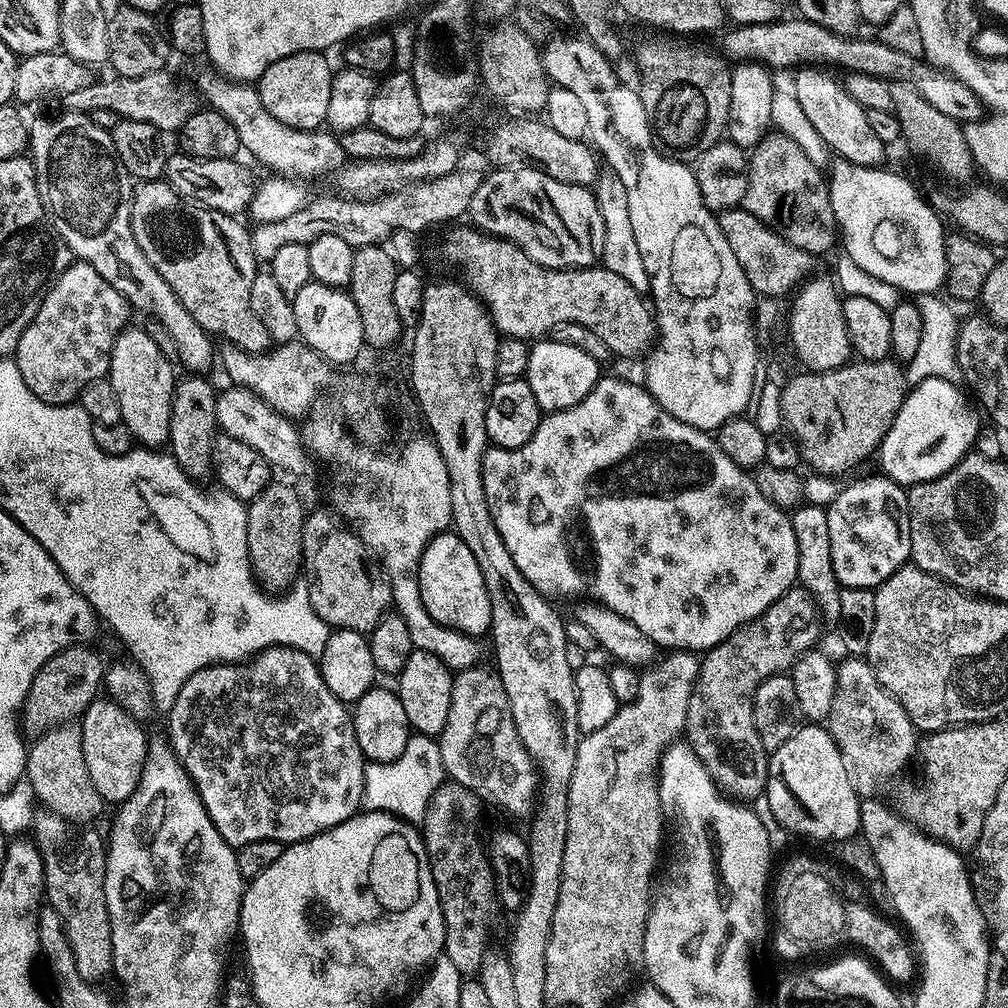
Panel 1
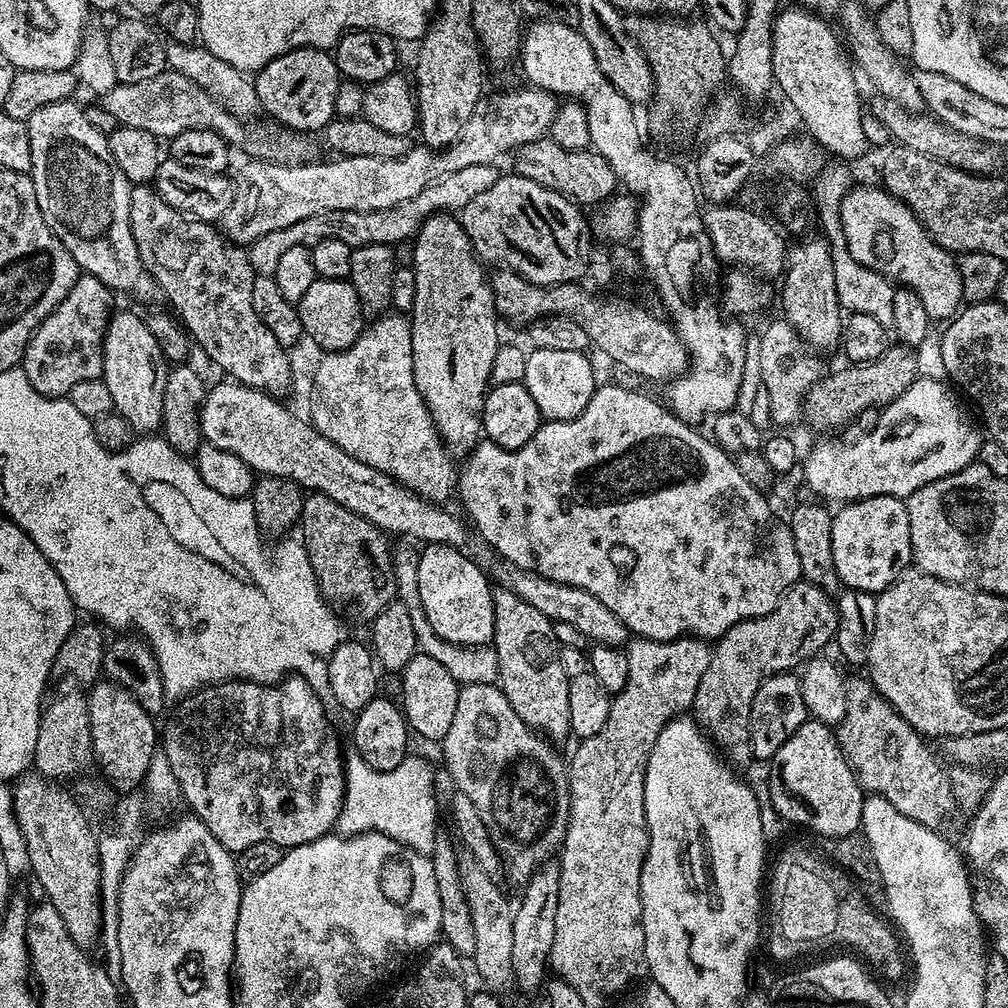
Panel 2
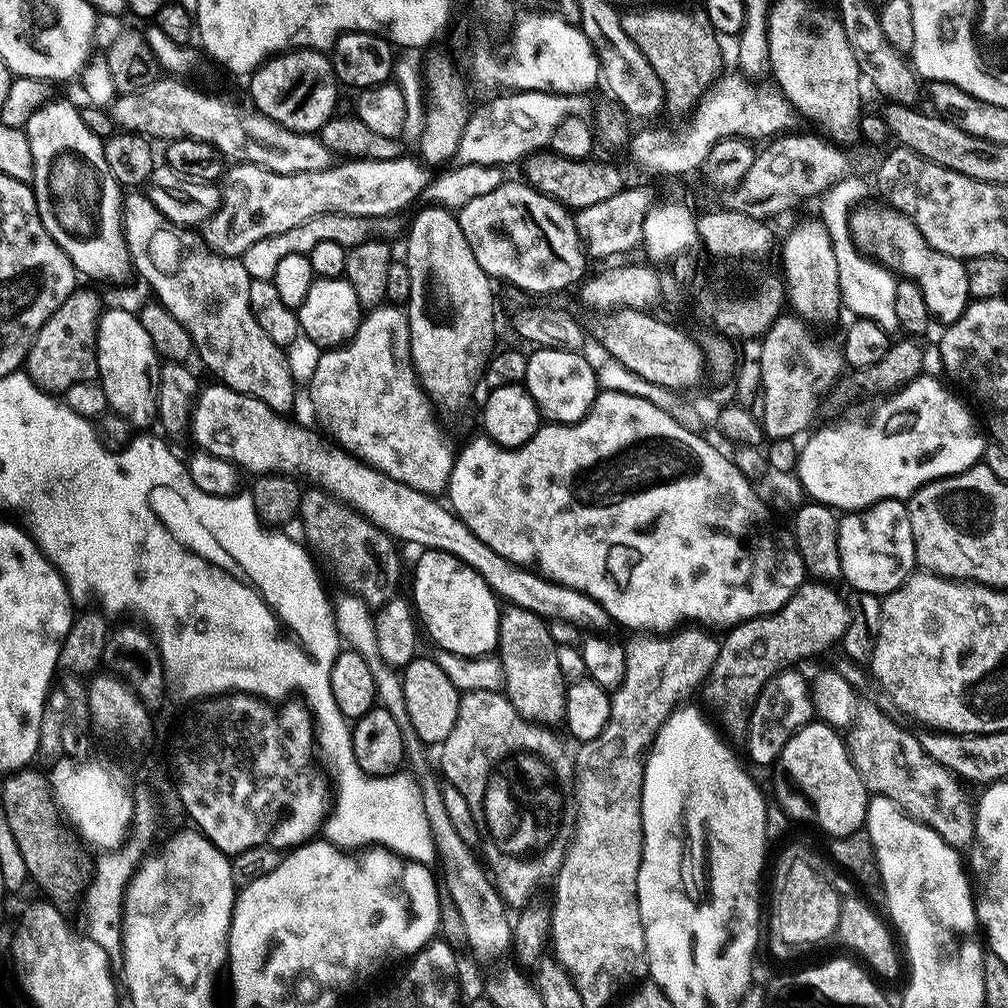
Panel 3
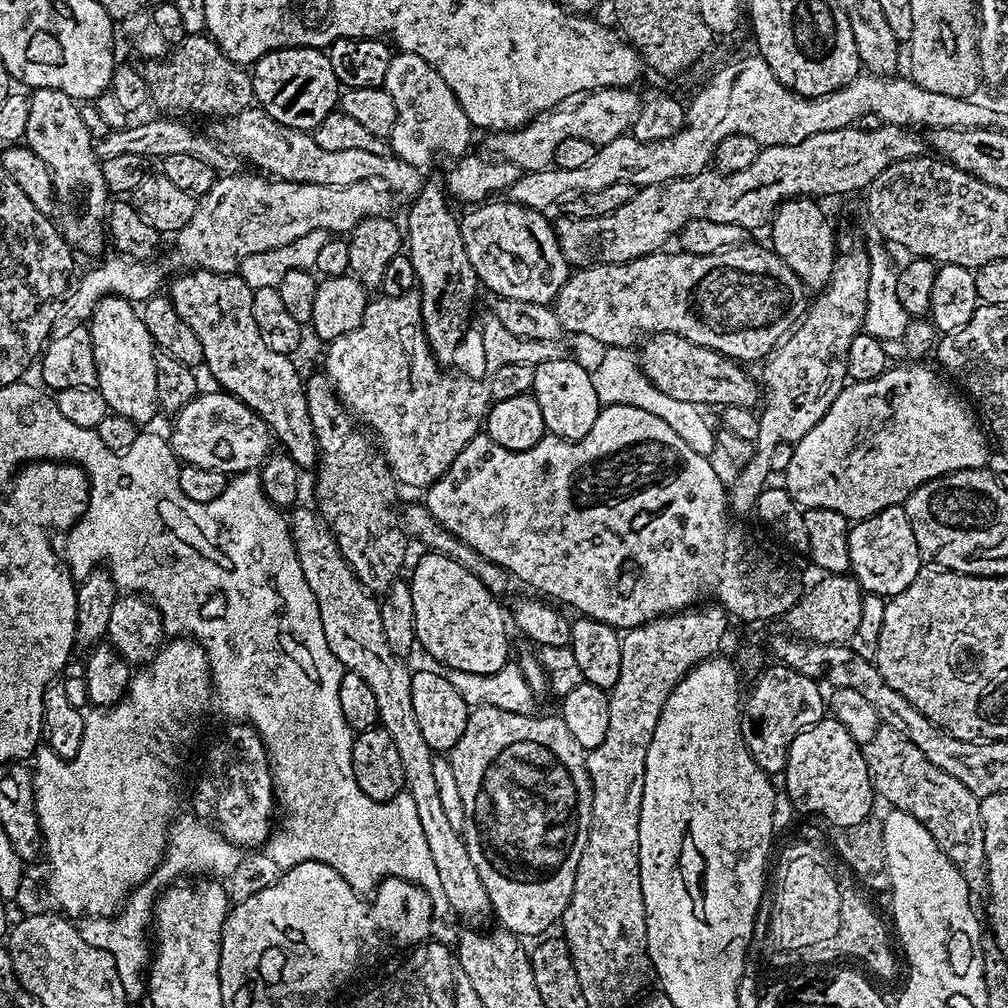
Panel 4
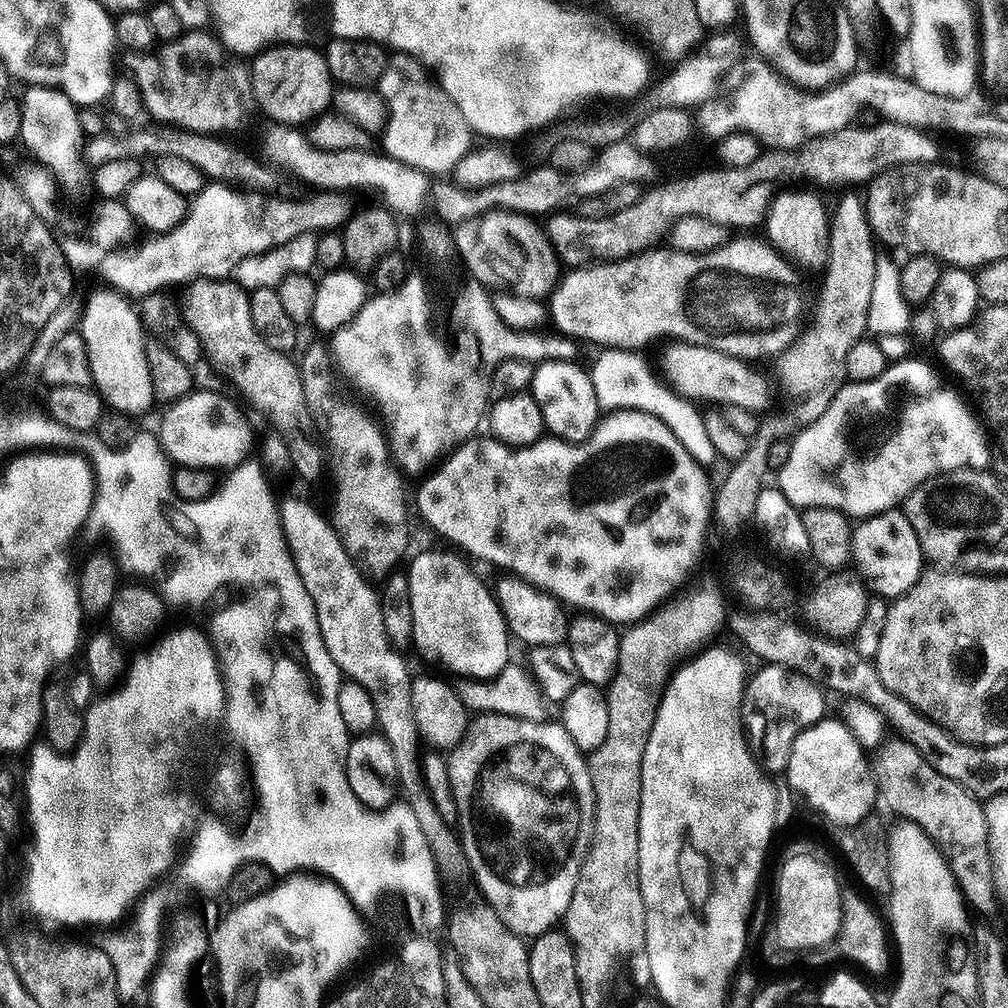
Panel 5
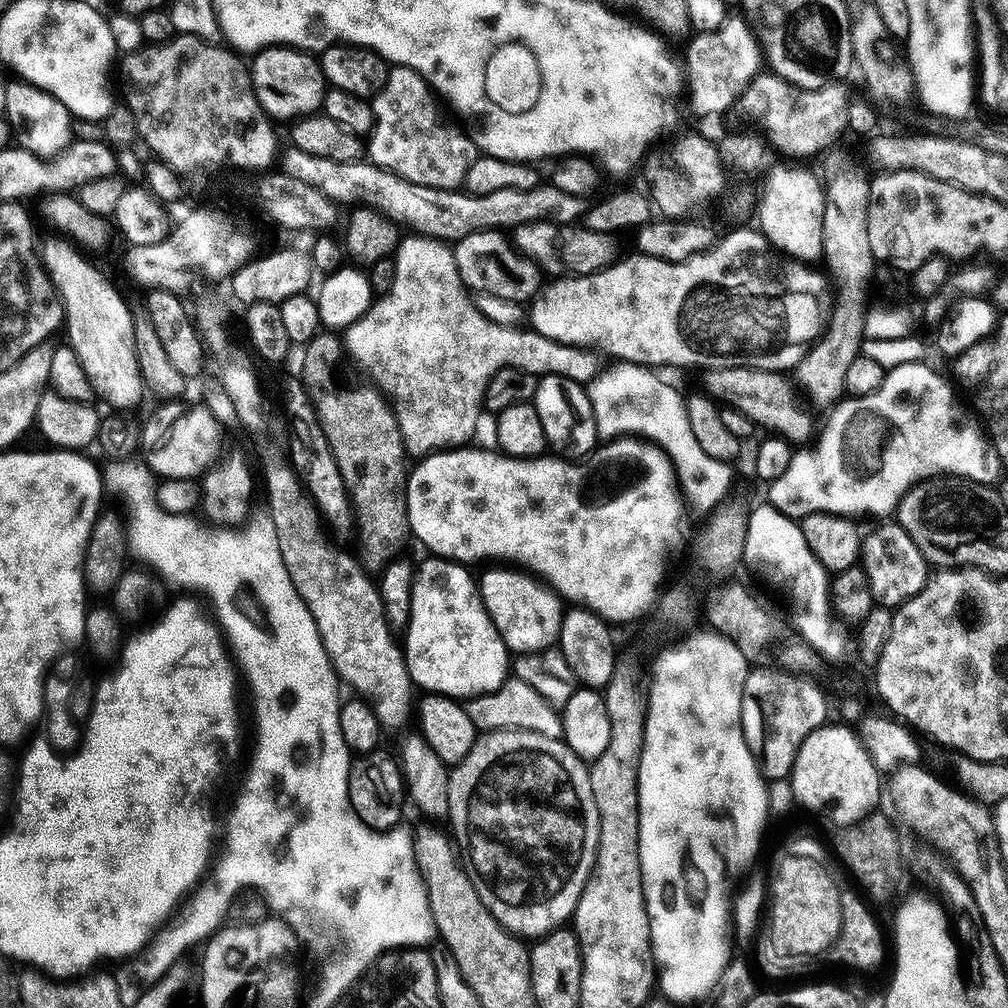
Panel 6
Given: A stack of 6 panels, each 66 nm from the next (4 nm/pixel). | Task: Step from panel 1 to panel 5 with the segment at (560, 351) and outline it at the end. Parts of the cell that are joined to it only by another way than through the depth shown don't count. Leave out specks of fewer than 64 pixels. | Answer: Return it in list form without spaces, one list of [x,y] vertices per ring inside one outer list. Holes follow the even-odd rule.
[[[565,359],[535,365],[532,373],[531,396],[538,402],[545,429],[557,439],[580,443],[596,427],[598,407],[589,373]]]

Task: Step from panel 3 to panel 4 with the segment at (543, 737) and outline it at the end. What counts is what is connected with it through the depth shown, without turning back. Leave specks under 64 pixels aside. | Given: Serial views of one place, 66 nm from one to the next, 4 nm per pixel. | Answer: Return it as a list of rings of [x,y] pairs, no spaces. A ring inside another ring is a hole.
[[[477,704],[469,711],[466,730],[462,730],[462,738],[453,746],[450,761],[453,766],[454,779],[458,782],[459,797],[468,814],[474,813],[476,803],[480,800],[480,791],[484,788],[484,780],[488,776],[488,768],[514,742],[538,742],[538,746],[546,746],[554,758],[574,778],[574,787],[578,789],[580,801],[585,805],[592,803],[592,787],[588,784],[588,766],[586,763],[586,750],[578,746],[574,734],[570,734],[563,715],[536,716],[529,714],[523,716],[510,710],[502,710],[490,704]]]

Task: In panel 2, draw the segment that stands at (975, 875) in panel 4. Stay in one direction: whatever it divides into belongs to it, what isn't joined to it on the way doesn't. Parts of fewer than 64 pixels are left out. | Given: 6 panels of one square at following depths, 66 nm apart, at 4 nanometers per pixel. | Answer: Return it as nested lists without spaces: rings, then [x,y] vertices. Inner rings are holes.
[[[863,679],[847,681],[846,714],[834,728],[836,741],[856,781],[865,793],[886,798],[886,802],[906,814],[906,818],[933,830],[944,830],[952,811],[958,808],[949,773],[940,769],[939,762],[924,745],[927,744],[925,737],[893,710],[871,679]]]

